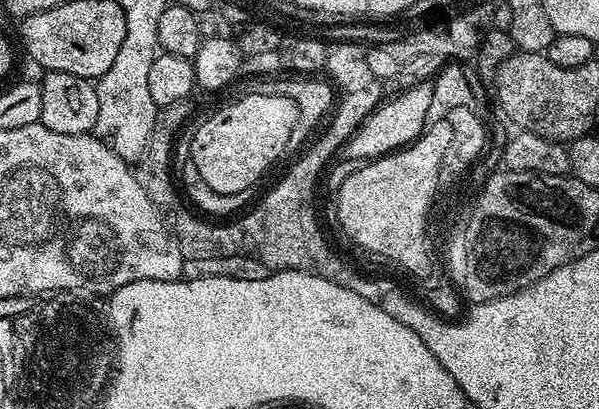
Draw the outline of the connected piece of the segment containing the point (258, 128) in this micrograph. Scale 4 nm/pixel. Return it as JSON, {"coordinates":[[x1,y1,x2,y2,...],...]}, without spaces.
{"coordinates":[[249,94,232,99,232,104,219,108,199,129,191,140,190,163,197,166,197,174,217,190,217,194,237,194,254,189,254,184,270,170,275,159,286,153,293,126,297,126,297,106,289,98,273,94]]}

